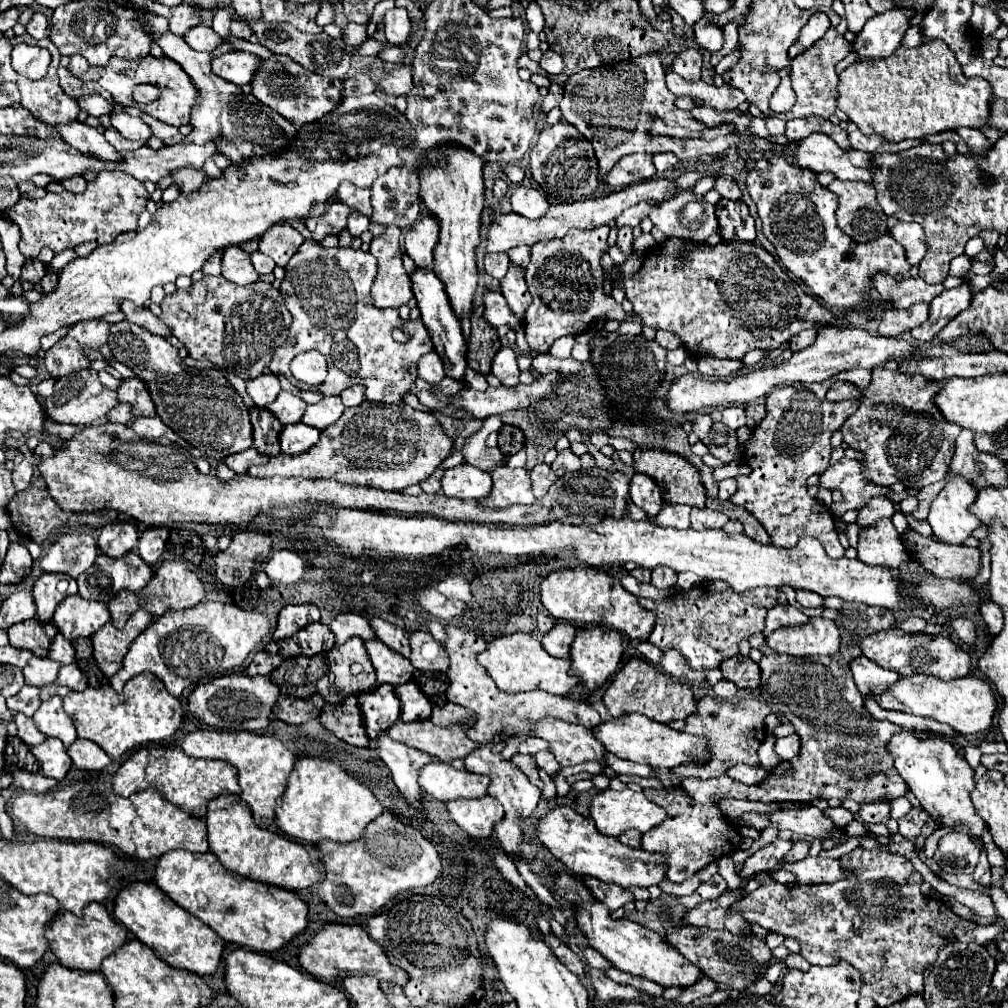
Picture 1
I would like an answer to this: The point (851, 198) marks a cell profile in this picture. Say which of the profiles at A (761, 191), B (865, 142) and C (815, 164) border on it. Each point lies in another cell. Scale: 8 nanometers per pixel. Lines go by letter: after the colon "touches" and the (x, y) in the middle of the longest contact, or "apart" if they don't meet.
A: touches (841, 229)
B: apart
C: touches (854, 181)

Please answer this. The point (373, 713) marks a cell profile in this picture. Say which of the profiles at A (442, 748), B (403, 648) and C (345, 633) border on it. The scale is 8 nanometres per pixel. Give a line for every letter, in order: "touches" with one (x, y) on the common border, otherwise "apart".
A: touches (393, 723)
B: apart
C: apart

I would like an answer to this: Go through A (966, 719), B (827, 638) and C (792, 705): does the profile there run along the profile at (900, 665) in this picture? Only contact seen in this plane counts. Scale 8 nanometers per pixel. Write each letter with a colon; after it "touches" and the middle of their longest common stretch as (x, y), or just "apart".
A: touches (935, 676)
B: apart
C: touches (870, 634)

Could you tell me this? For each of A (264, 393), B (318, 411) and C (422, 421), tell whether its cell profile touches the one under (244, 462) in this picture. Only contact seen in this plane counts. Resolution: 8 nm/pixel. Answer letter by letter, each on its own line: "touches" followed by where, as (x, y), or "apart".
A: apart
B: apart
C: touches (257, 464)

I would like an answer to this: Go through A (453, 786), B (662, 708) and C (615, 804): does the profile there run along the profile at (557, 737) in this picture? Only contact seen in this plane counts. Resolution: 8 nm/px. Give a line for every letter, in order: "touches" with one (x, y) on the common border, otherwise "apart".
A: apart
B: apart
C: apart

